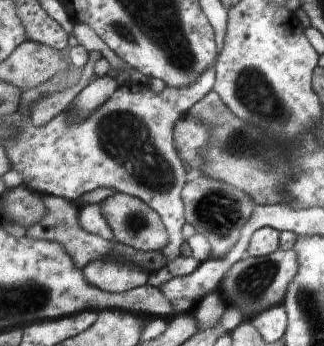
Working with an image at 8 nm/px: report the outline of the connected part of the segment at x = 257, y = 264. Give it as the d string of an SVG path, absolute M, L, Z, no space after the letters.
M294 246L288 251L279 248L268 256L245 256L234 263L228 269L228 273L224 275L218 291L227 306L234 305L234 307L240 307L240 309L248 309L250 311L248 319L254 319L264 309L276 307L276 305L283 303L288 285L290 285L290 281L294 279L296 273L298 273L298 259L296 259Z

